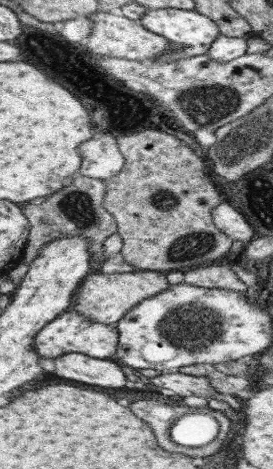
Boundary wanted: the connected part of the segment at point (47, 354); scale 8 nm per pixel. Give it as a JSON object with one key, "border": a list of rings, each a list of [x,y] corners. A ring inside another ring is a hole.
{"border":[[[66,310],[48,322],[33,337],[34,351],[42,358],[56,358],[67,353],[79,353],[92,358],[110,359],[116,354],[118,330],[112,325],[96,323],[78,315],[75,310]]]}

